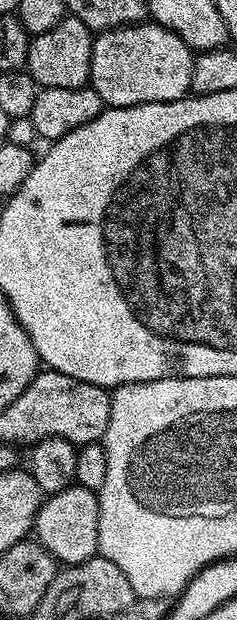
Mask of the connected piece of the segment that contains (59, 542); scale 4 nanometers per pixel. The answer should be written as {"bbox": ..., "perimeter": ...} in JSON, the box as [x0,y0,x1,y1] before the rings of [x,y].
{"bbox":[33,483,98,566],"perimeter":[[[77,483],[70,488],[51,493],[43,500],[42,506],[38,509],[38,514],[34,520],[33,532],[39,543],[49,551],[55,561],[63,566],[78,565],[82,561],[95,556],[98,553],[98,495],[93,489],[86,489]]]}

